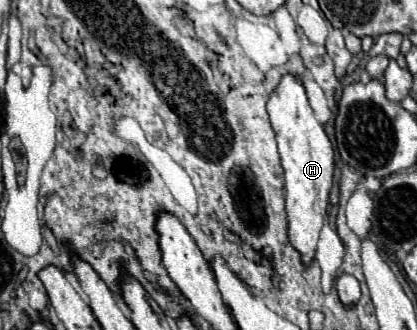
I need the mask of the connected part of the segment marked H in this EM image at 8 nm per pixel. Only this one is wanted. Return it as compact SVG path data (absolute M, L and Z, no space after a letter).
M285 74L267 102L271 126L277 136L279 154L285 170L285 200L289 218L289 240L301 252L303 262L309 262L317 250L319 230L329 206L329 192L333 182L333 148L317 122L309 104L303 82L295 74Z

